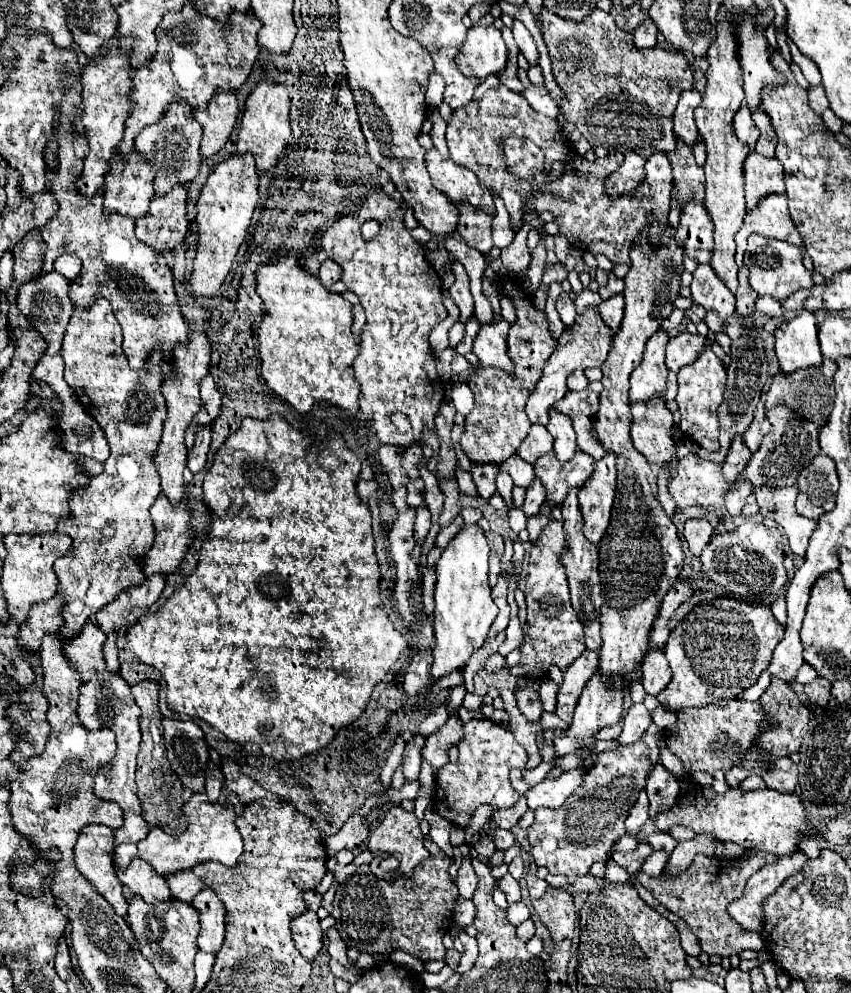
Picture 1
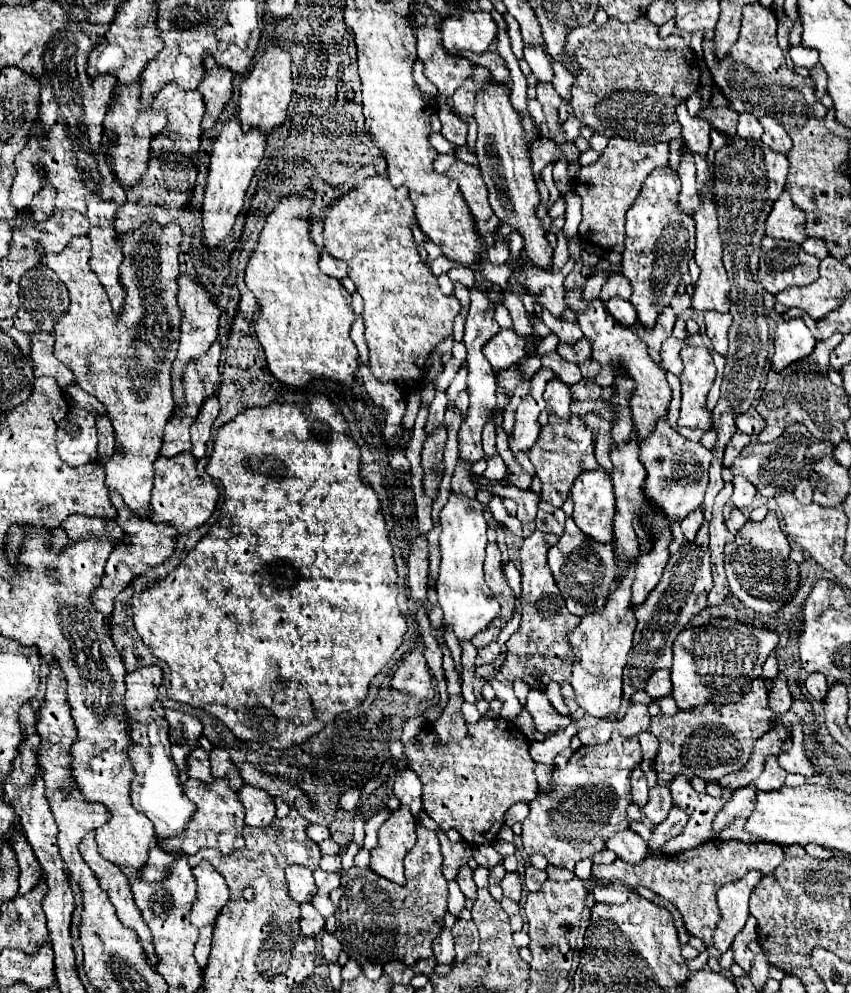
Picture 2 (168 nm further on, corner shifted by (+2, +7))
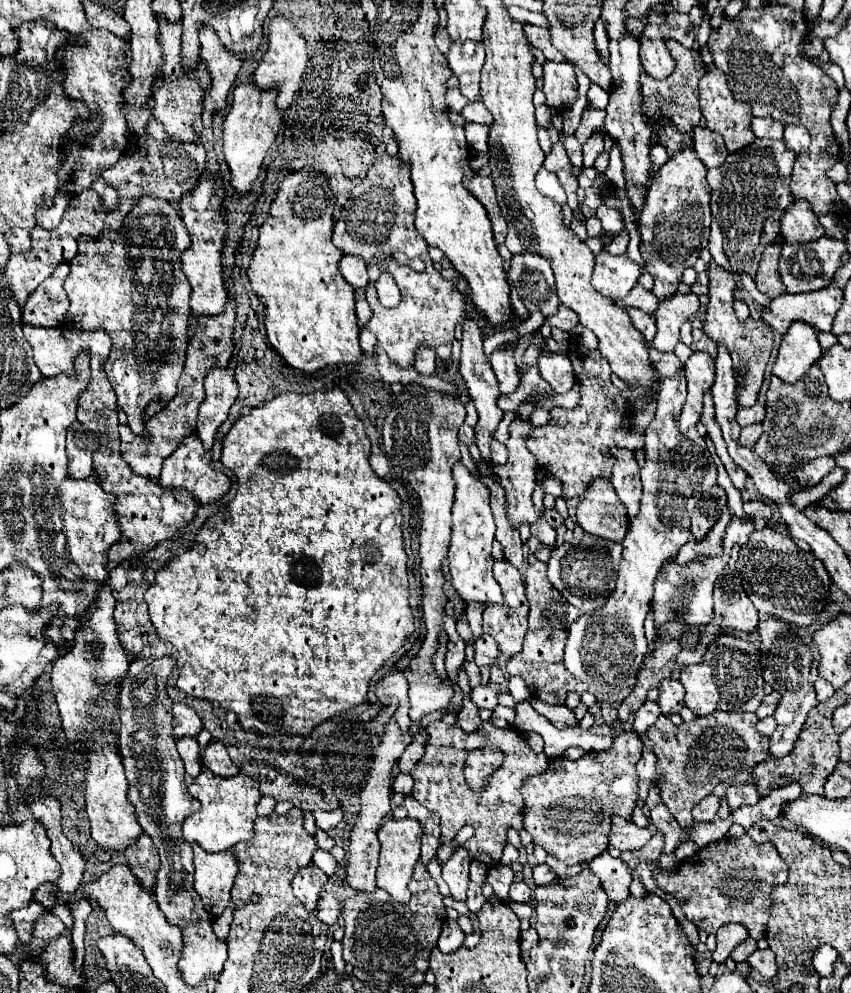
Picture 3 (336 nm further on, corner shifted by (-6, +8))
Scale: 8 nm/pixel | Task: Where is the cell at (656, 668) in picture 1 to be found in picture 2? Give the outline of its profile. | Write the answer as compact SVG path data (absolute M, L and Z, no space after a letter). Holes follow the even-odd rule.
M656 670L648 684L646 684L646 692L652 696L652 698L658 698L658 696L668 696L672 692L672 684L670 684L670 670Z

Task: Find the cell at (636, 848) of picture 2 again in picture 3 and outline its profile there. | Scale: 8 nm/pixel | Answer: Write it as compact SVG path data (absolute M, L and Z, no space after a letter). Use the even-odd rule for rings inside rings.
M612 815L612 827L608 833L610 845L618 847L620 851L632 851L632 849L640 849L650 841L650 831L636 827L632 821L622 819L618 815Z

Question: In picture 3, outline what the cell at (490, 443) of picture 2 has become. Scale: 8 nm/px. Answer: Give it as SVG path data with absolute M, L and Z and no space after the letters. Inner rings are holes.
M470 319L464 321L460 373L462 373L462 377L464 377L464 381L466 381L468 395L470 395L470 399L474 401L474 405L476 405L476 409L478 409L478 415L480 415L480 421L478 421L476 427L474 427L476 445L478 445L478 449L480 449L482 461L492 469L490 443L492 443L492 439L494 439L494 431L496 431L498 423L502 421L502 411L500 411L498 405L496 405L496 399L498 399L500 391L498 391L498 379L496 379L496 375L494 375L494 371L492 371L492 367L490 367L490 363L486 361L484 351L482 351L482 331L480 331L480 327L478 327L474 321L470 321Z

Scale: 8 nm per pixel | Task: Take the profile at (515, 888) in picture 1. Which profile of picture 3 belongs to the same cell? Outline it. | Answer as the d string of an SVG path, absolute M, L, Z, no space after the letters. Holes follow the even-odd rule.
M520 881L520 883L512 883L508 897L510 901L516 901L516 903L528 903L530 895L532 895L532 889L524 881Z

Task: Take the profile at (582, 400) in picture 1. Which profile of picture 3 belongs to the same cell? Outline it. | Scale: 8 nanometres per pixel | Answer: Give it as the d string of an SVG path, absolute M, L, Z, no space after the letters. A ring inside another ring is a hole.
M620 449L612 473L612 485L616 489L616 495L626 507L628 519L636 517L636 511L640 507L640 495L642 495L642 483L640 483L640 467L636 463L636 457L628 449Z

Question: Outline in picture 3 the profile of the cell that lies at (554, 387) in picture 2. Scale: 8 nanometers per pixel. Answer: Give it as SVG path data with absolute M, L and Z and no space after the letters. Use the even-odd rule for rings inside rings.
M548 353L538 359L542 379L552 387L554 393L566 393L574 385L574 369L566 353Z

